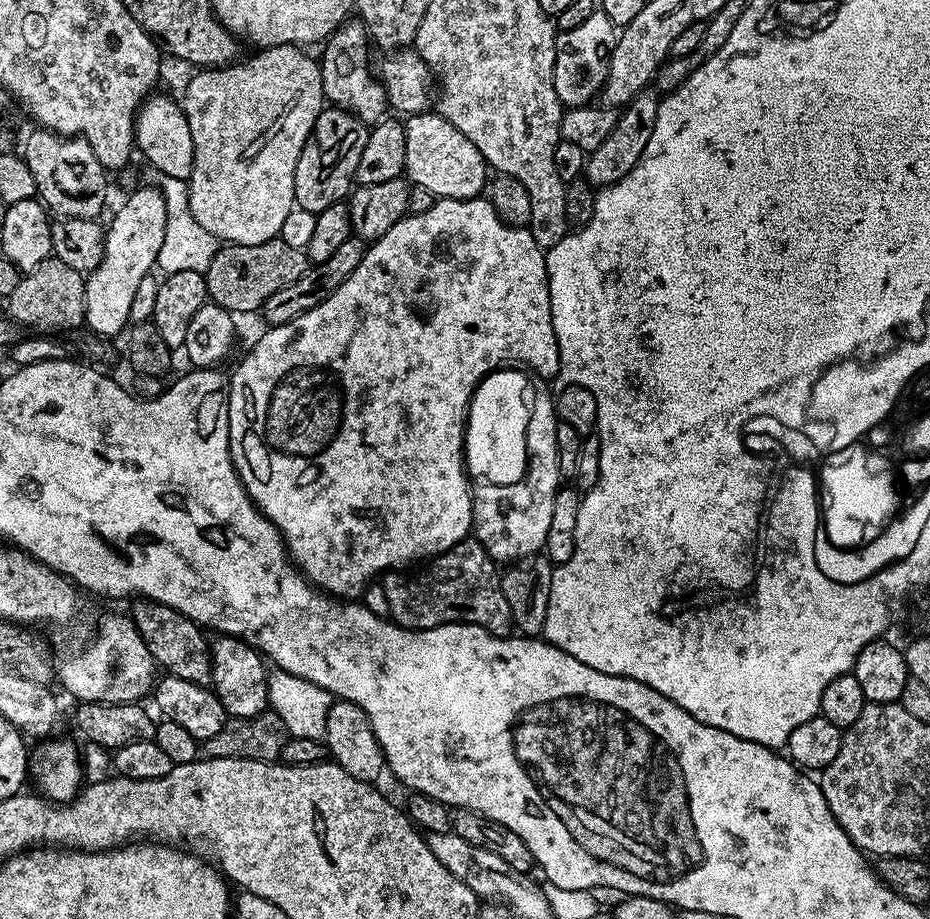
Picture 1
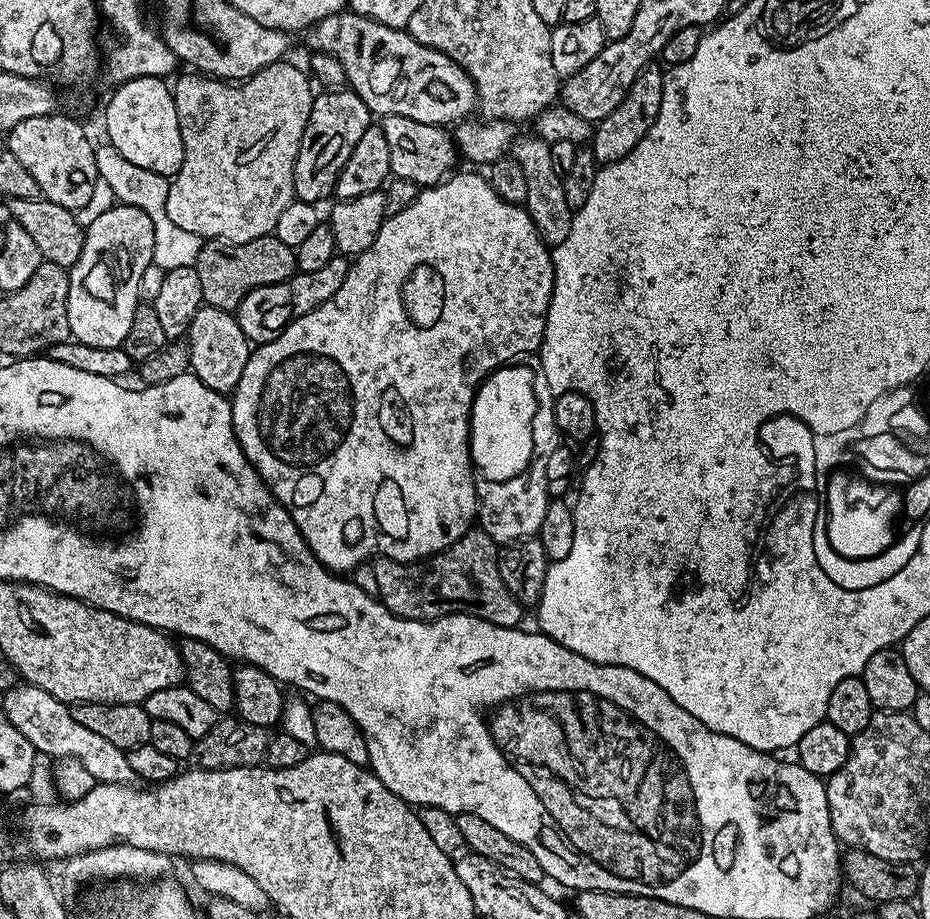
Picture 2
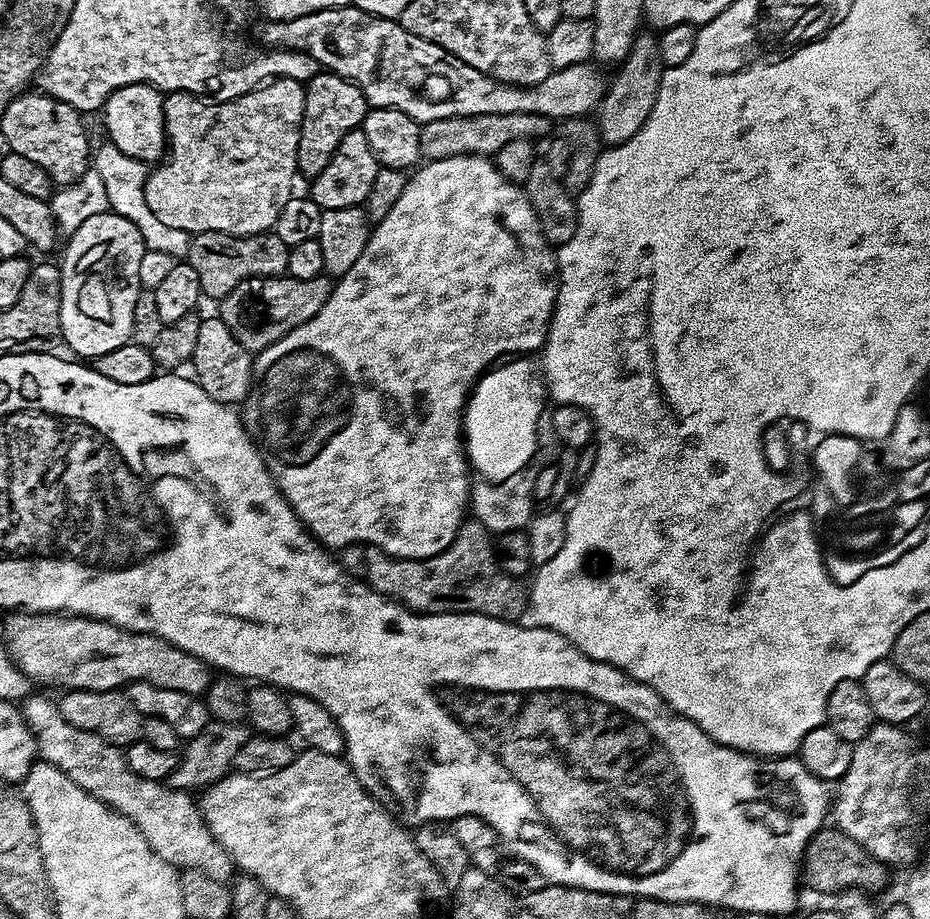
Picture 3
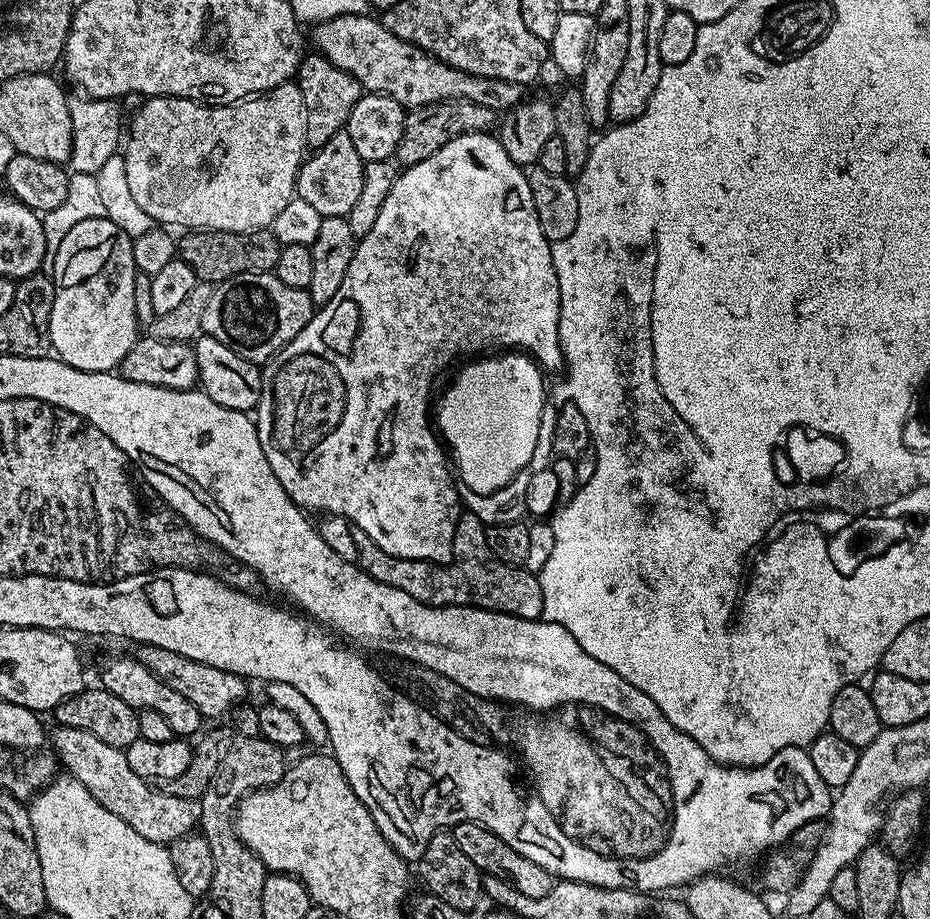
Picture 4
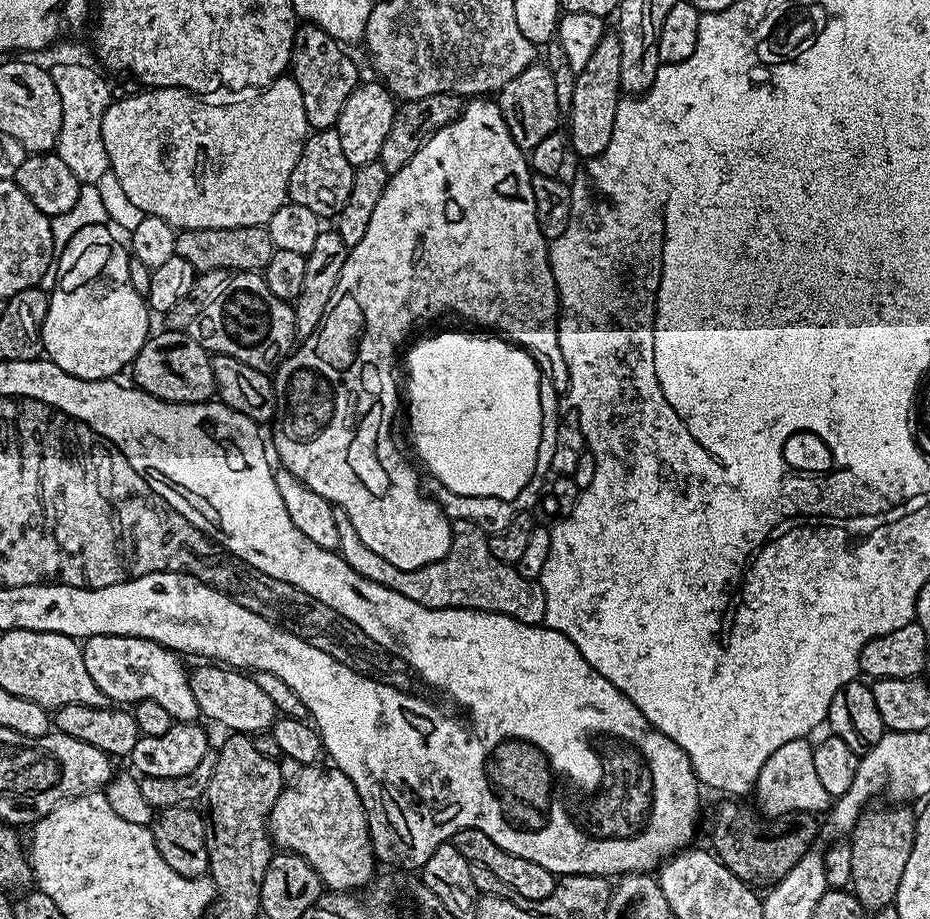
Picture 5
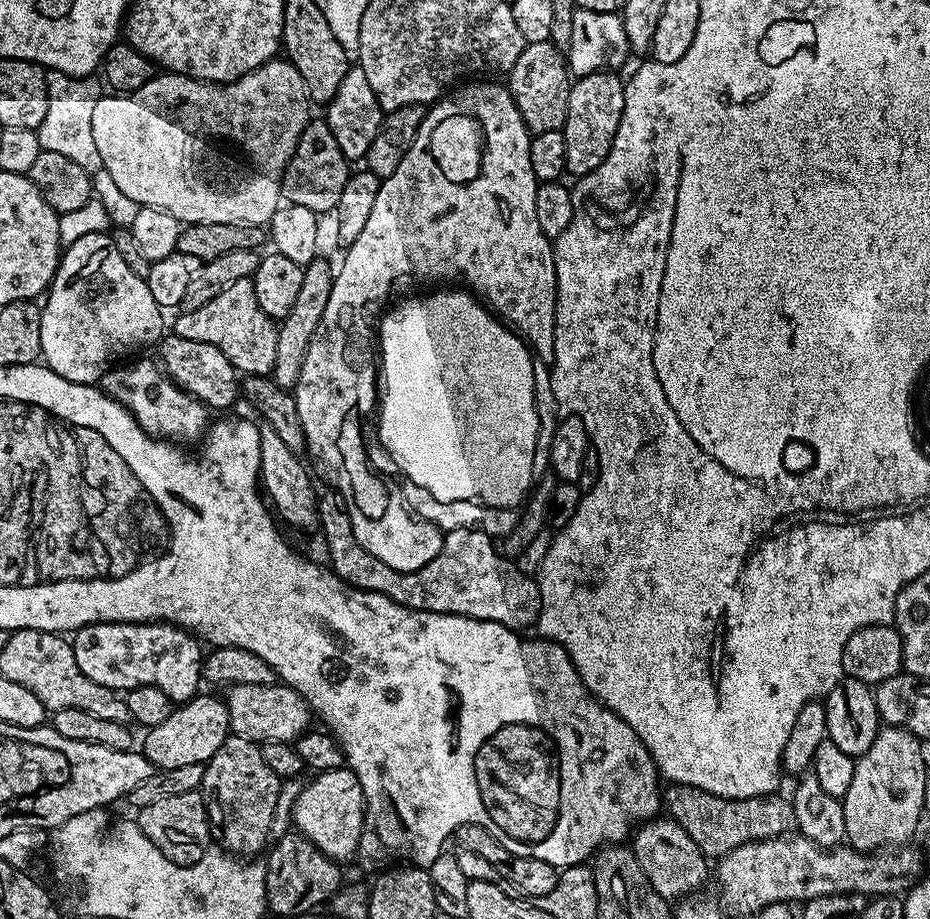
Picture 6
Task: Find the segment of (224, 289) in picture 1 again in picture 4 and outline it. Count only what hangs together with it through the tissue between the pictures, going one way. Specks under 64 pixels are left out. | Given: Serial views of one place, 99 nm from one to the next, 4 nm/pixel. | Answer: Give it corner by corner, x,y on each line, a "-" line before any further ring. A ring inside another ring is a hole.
188,230
179,237
178,256
186,262
186,266
190,266
190,270
194,270
197,281
215,286
220,281
229,280
238,274
273,271
281,247
271,230
258,232

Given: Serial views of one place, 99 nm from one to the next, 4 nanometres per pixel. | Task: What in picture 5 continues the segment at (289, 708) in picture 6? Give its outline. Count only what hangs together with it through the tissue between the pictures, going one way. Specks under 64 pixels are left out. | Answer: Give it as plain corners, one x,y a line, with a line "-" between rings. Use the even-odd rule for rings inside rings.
200,662
189,671
190,690
194,690
194,702
198,702
201,717
221,724
232,734
257,734
267,732
278,718
274,702
258,686
258,682
243,671
221,666
216,662

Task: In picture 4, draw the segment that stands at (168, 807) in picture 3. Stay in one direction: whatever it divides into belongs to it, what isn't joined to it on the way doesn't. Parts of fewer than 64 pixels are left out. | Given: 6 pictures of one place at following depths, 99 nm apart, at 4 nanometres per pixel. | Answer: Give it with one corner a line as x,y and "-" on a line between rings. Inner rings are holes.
56,726
53,729
50,748
57,761
68,767
67,775
82,782
82,786
86,786
86,790
90,790
90,794
110,810
110,814
118,814
118,818
122,818
126,826
134,826
142,838
169,846
193,831
198,820
193,801
172,796
166,790
160,789
159,792
156,789
159,787
138,778
138,774
130,770
130,762
126,762
124,749
102,742
102,738
94,738
94,734
86,730
74,730
74,726

